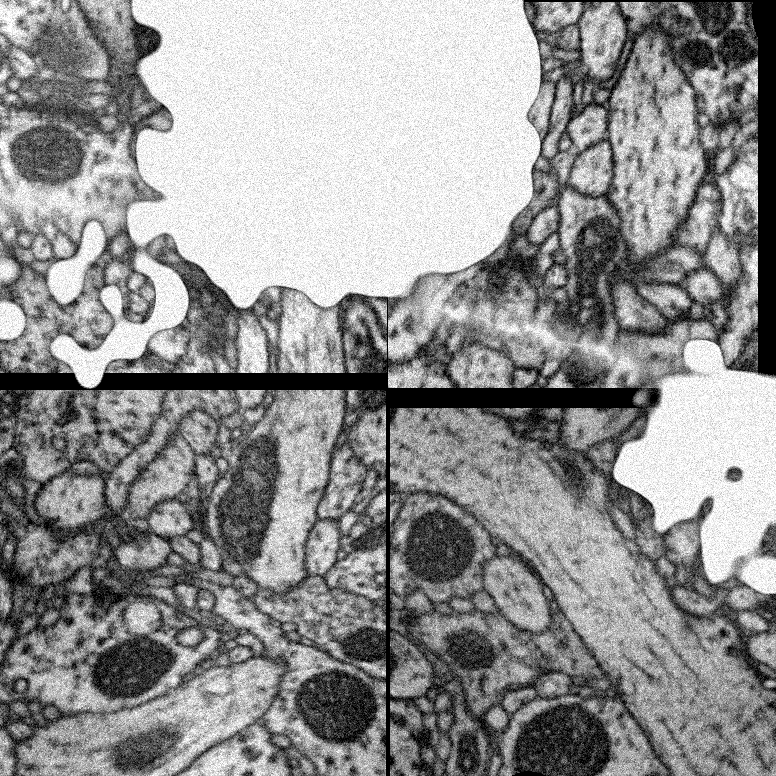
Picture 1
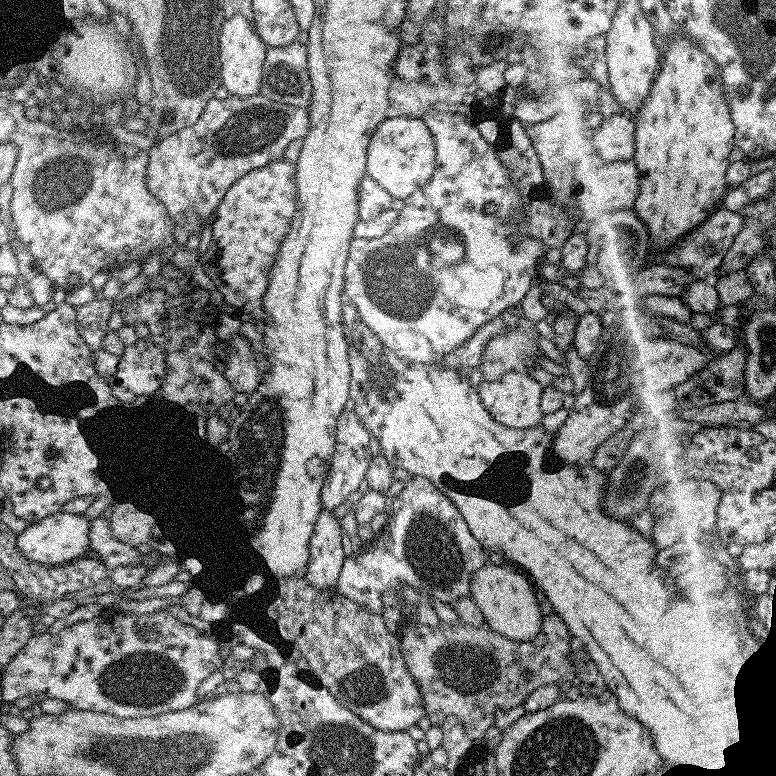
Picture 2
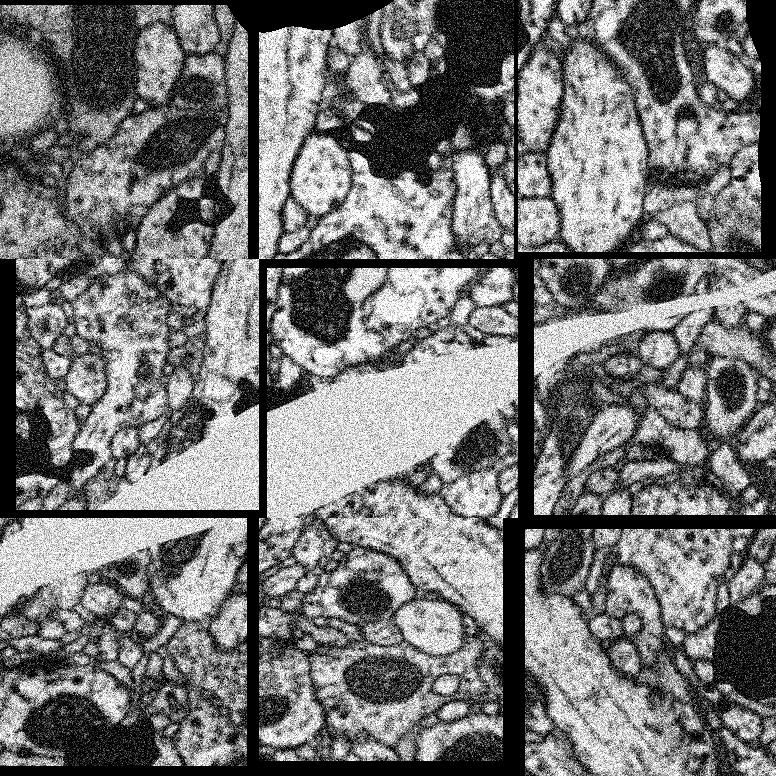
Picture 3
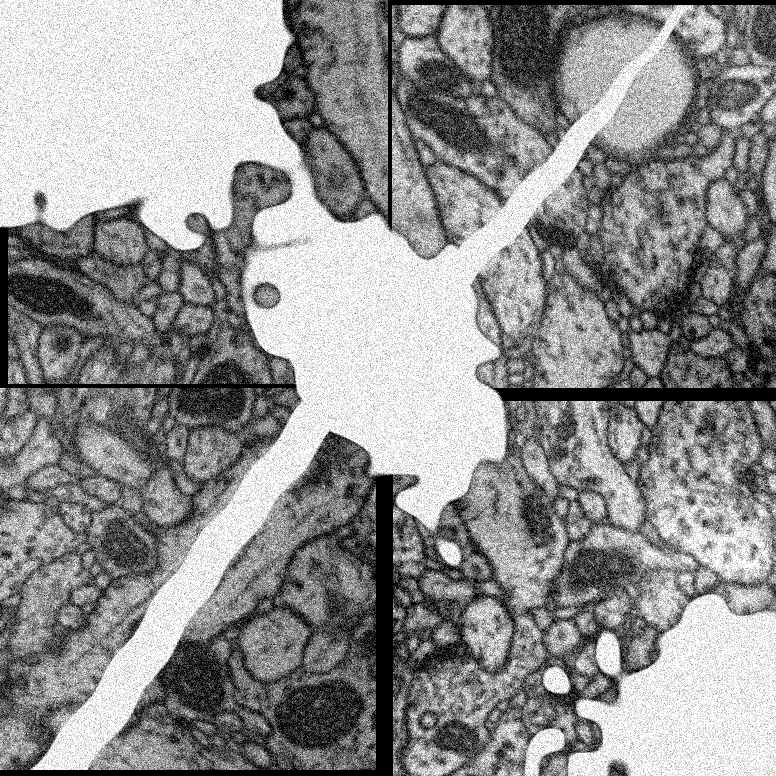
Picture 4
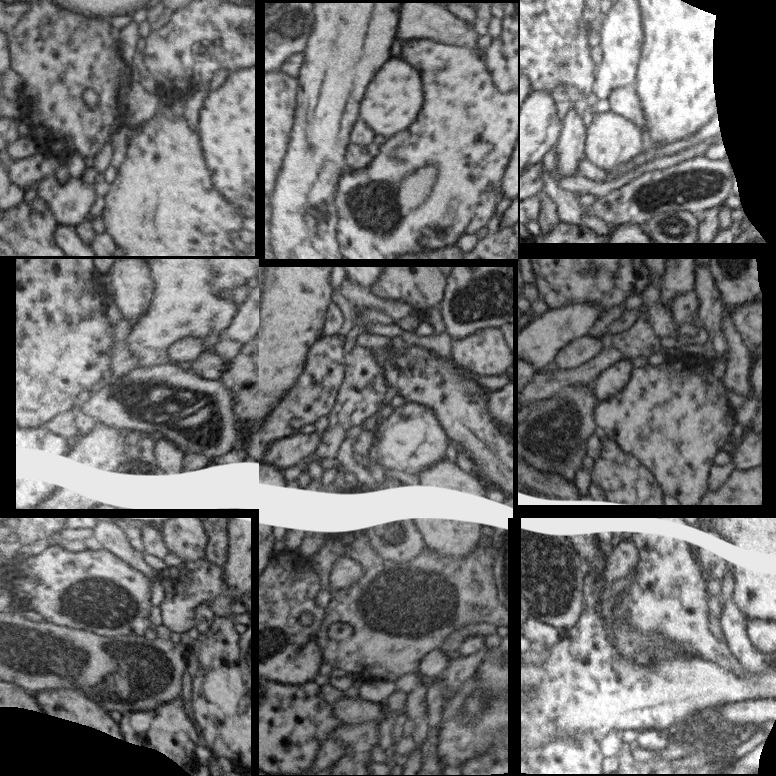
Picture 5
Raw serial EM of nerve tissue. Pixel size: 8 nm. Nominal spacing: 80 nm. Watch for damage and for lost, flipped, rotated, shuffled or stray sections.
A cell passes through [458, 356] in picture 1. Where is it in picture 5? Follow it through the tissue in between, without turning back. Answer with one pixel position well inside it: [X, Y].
[484, 352]

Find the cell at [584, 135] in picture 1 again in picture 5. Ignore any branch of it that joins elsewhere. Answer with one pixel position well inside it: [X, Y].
[623, 102]

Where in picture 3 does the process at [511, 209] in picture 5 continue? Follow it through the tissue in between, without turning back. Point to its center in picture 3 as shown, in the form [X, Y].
[496, 289]

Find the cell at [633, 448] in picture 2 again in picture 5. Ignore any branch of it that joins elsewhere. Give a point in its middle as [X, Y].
[554, 439]

